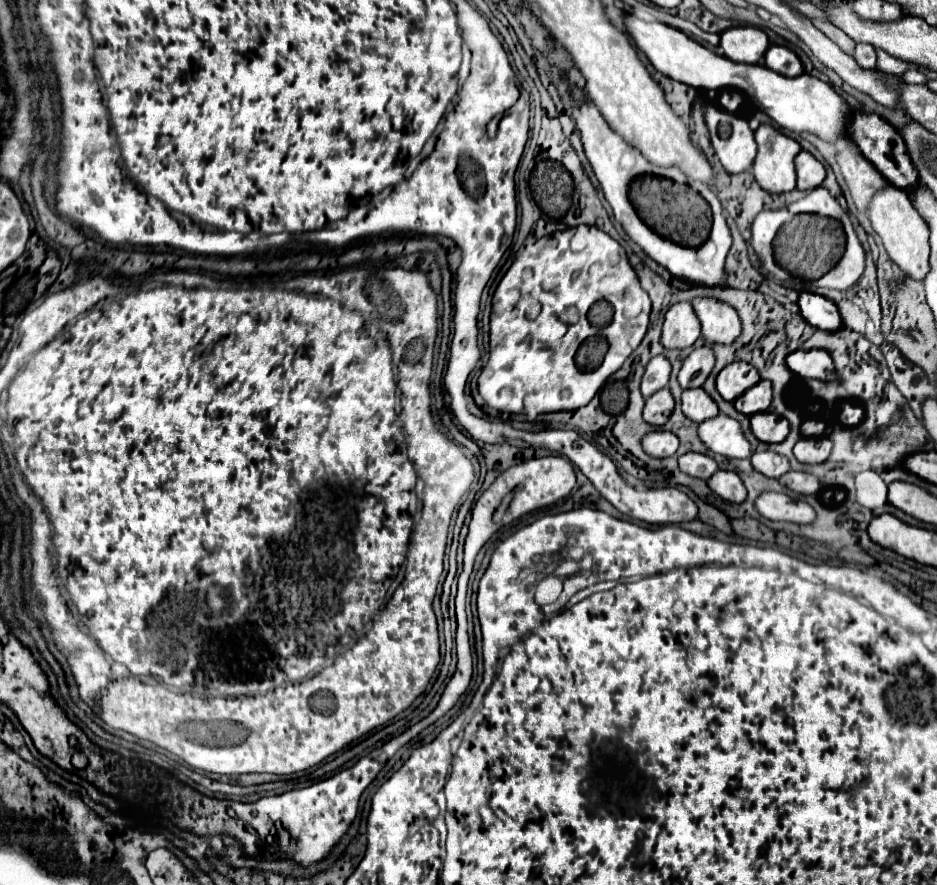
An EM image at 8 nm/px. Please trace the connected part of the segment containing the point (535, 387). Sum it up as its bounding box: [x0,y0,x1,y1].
[478,226,650,420]

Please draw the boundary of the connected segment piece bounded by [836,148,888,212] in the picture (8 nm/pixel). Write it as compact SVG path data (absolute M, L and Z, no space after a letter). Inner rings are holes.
M842 148L836 154L836 162L848 184L848 190L852 194L856 208L860 212L866 212L872 194L882 190L884 184L888 184L888 182L884 180L884 176L880 176L876 166L872 166L872 162L868 162L864 156L860 156L854 148Z

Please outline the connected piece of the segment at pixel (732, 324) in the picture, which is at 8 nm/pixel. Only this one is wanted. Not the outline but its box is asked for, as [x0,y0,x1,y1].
[692,298,740,344]

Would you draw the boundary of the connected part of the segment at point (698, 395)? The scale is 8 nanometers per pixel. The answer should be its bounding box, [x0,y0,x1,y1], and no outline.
[682,388,718,424]

